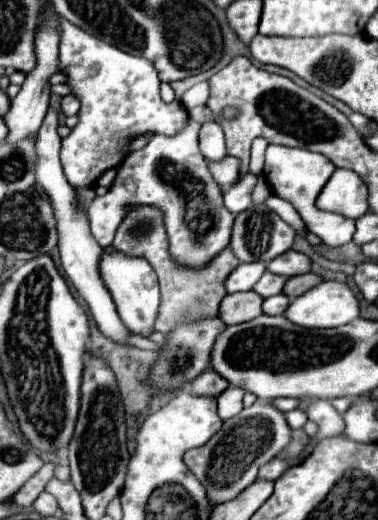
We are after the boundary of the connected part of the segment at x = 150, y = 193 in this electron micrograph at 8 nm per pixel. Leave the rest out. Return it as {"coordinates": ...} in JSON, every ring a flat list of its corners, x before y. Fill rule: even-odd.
{"coordinates":[[189,116,183,130,175,136,153,134,145,148,125,158,107,194,97,196,87,208,91,232,103,248,111,246,119,224,133,206,155,206,163,212,169,254,179,266,199,270,229,246,231,218,235,216,225,208,221,188,209,174,205,158,199,152,199,128,201,124]]}

